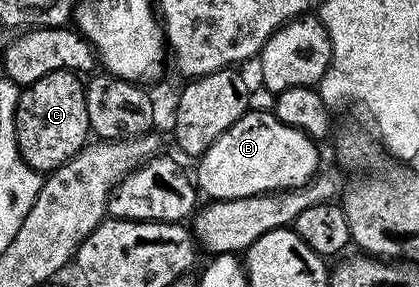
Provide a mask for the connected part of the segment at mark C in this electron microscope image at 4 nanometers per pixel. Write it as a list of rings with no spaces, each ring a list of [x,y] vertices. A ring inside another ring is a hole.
[[[55,71],[46,73],[46,77],[21,90],[16,114],[16,136],[20,156],[26,165],[41,173],[51,173],[73,159],[89,142],[85,86],[85,80],[77,72]]]

